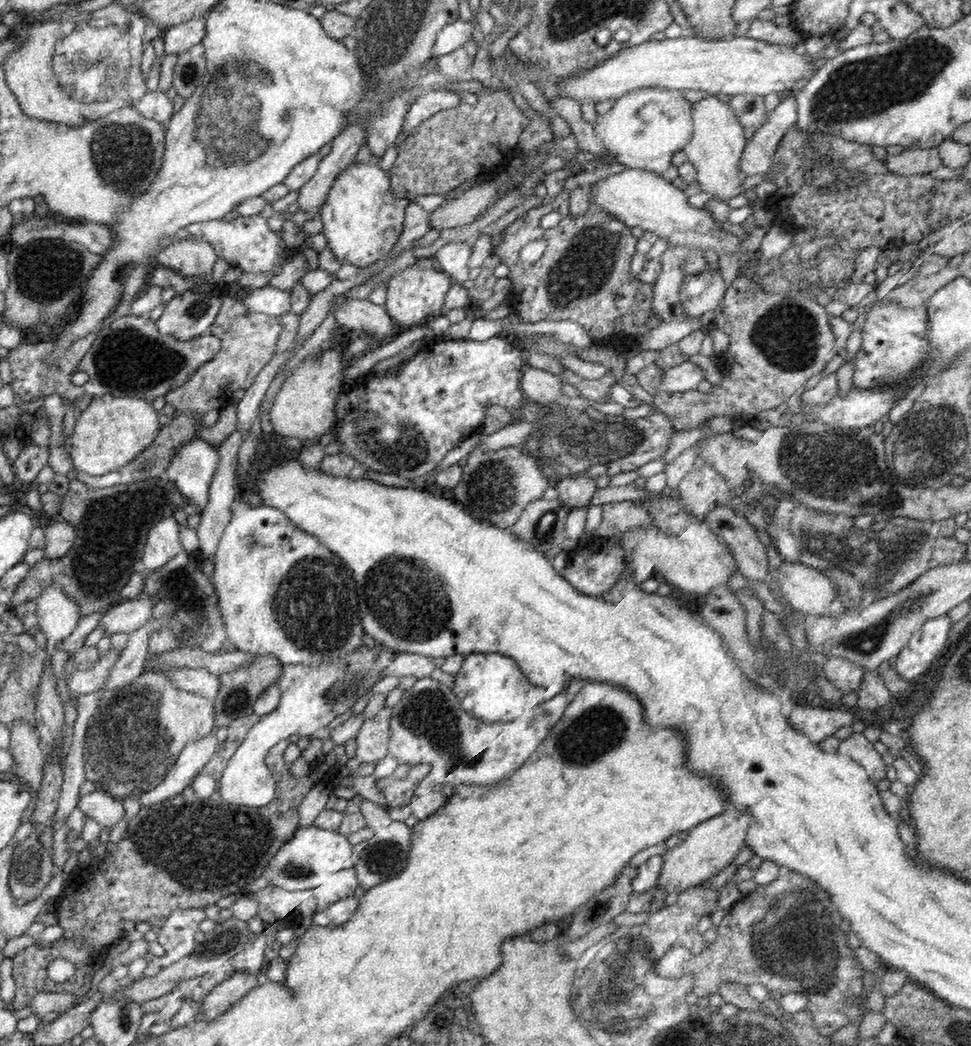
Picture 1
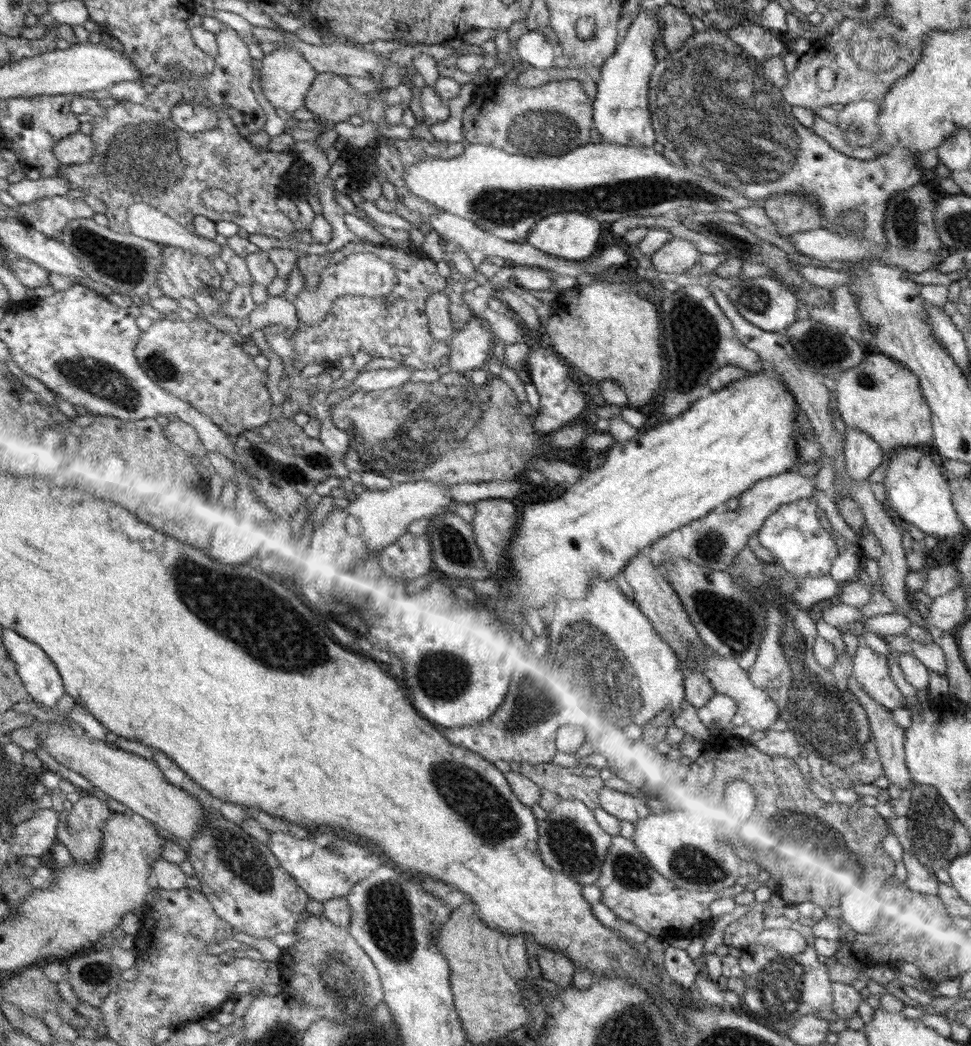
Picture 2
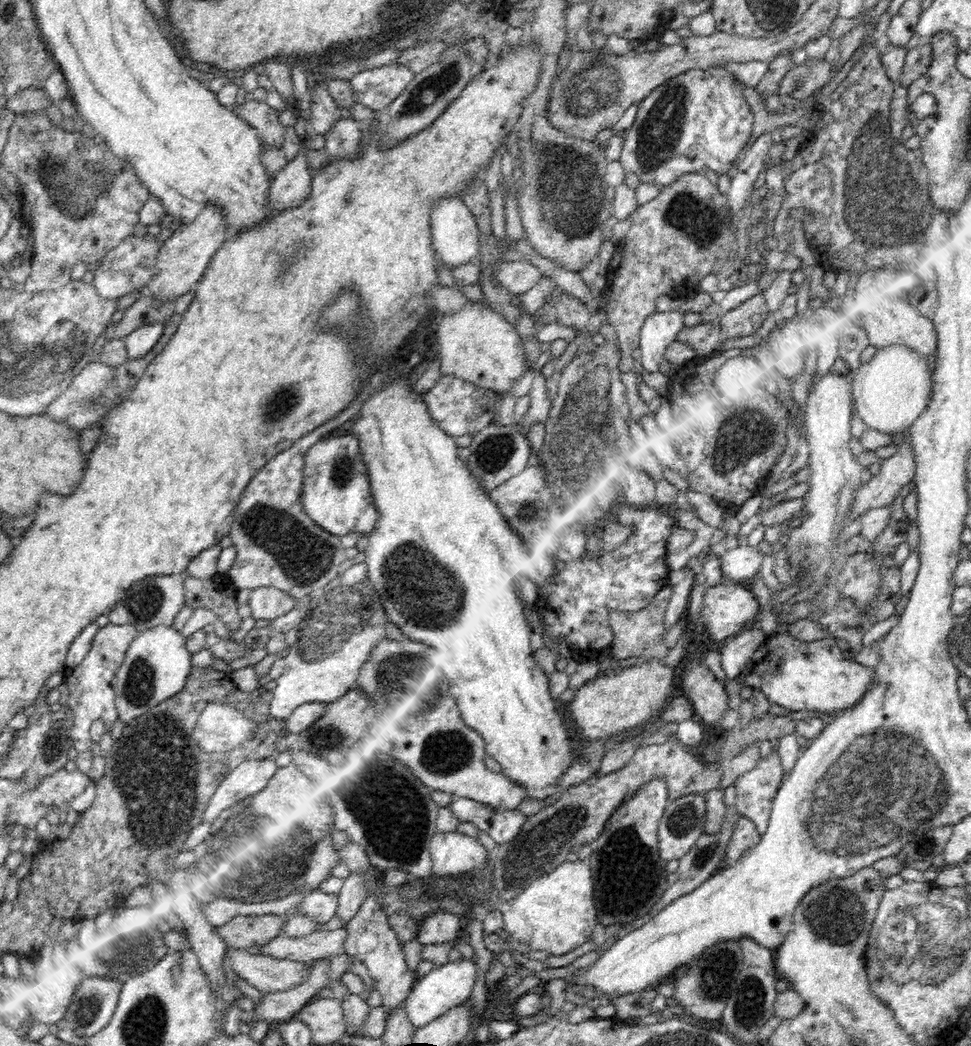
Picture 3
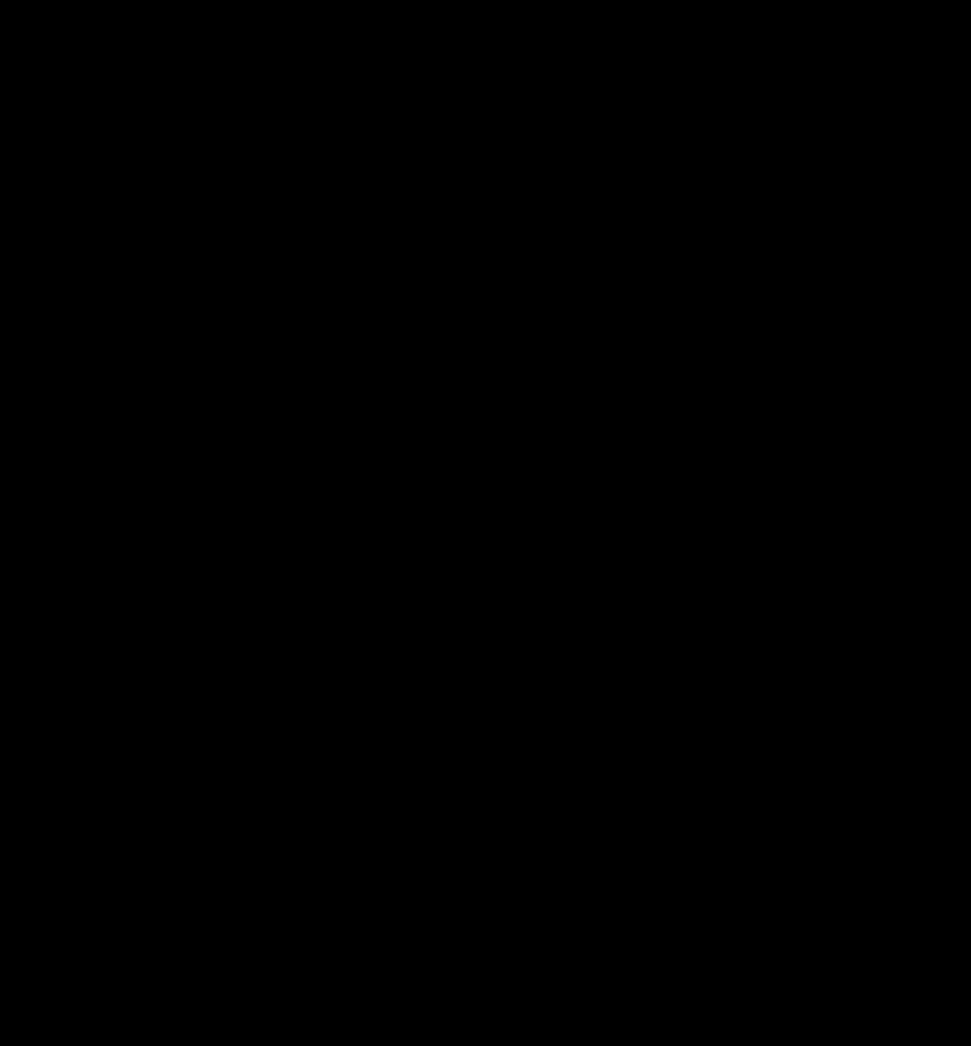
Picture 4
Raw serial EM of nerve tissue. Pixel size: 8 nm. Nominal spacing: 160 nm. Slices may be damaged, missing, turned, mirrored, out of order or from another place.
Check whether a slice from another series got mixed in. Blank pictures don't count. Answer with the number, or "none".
none

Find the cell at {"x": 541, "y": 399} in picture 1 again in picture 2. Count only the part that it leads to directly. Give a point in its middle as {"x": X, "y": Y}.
{"x": 470, "y": 347}

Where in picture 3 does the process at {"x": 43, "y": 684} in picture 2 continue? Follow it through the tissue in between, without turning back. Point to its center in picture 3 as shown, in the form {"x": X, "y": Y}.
{"x": 375, "y": 88}

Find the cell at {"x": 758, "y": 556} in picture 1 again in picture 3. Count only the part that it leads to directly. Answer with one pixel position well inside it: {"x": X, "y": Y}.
{"x": 517, "y": 276}

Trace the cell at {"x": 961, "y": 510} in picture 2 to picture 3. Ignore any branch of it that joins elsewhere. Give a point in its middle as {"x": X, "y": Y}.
{"x": 434, "y": 1037}

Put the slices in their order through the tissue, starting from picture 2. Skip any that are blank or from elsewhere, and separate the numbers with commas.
2, 3, 1

